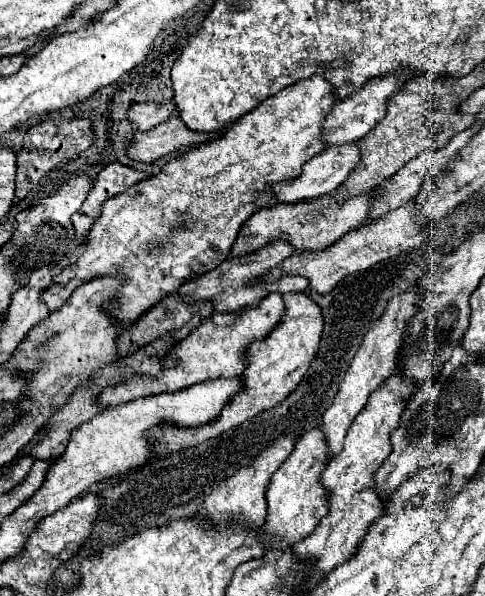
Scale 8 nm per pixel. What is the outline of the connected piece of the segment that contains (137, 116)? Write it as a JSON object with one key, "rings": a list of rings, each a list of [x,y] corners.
{"rings":[[[174,100],[164,102],[164,104],[156,104],[156,102],[138,102],[132,104],[128,118],[132,120],[136,130],[152,130],[158,124],[168,122],[172,116],[176,114],[176,104]]]}

